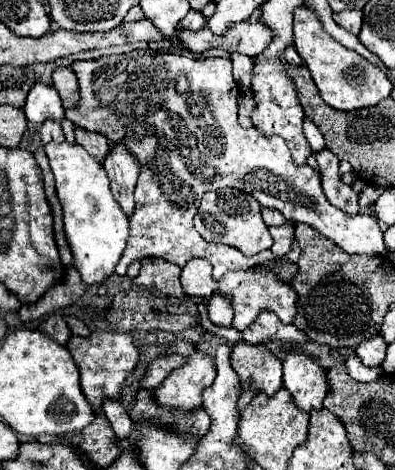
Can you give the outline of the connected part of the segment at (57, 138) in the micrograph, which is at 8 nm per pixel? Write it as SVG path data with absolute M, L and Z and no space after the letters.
M45 121L41 125L41 139L43 139L43 143L51 143L51 141L61 143L61 141L65 141L65 133L57 121Z

